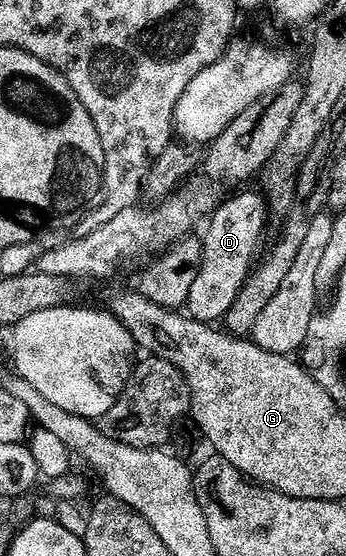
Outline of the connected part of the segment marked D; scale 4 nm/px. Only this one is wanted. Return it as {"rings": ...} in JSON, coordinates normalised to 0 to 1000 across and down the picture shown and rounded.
{"rings":[[[705,342],[673,356],[650,354],[610,379],[613,401],[584,419],[584,475],[572,482],[572,496],[561,496],[561,511],[549,511],[540,570],[604,583],[633,581],[645,574],[731,480],[775,385],[780,372],[766,351],[751,345],[737,349],[728,342]]]}

